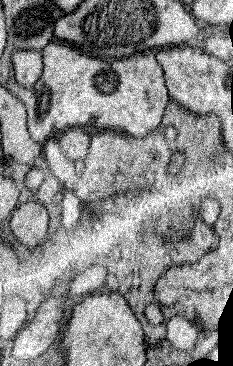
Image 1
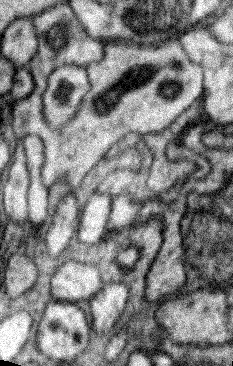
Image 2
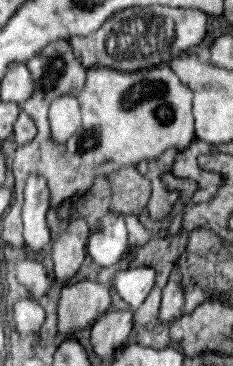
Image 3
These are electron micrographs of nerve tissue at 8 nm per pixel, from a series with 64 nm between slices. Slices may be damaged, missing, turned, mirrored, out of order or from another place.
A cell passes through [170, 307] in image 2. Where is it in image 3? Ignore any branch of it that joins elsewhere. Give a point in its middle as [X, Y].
[210, 330]

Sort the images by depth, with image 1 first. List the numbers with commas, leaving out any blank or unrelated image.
1, 3, 2

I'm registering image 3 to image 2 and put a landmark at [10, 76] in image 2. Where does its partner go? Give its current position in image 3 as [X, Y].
[12, 122]

